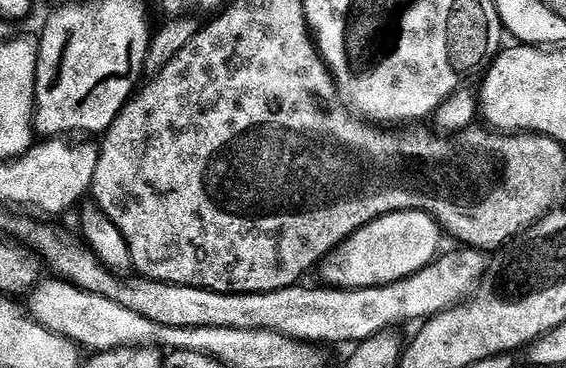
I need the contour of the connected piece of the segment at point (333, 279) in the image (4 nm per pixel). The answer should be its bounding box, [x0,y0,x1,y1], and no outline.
[324,212,443,289]

